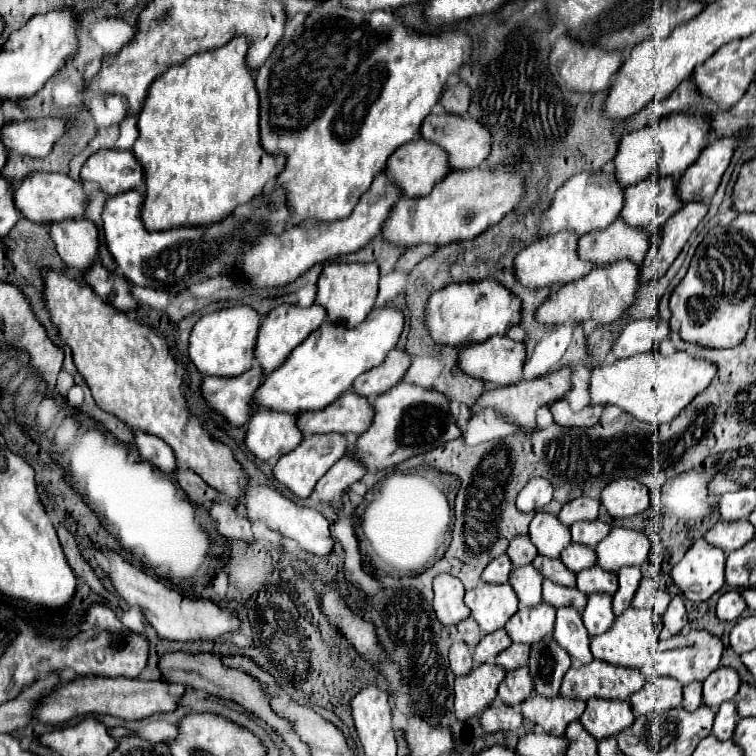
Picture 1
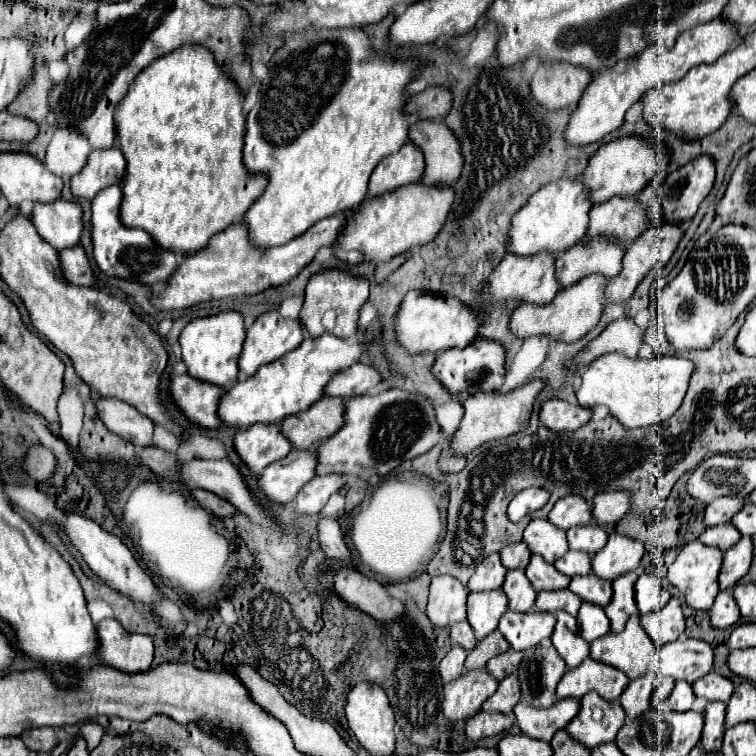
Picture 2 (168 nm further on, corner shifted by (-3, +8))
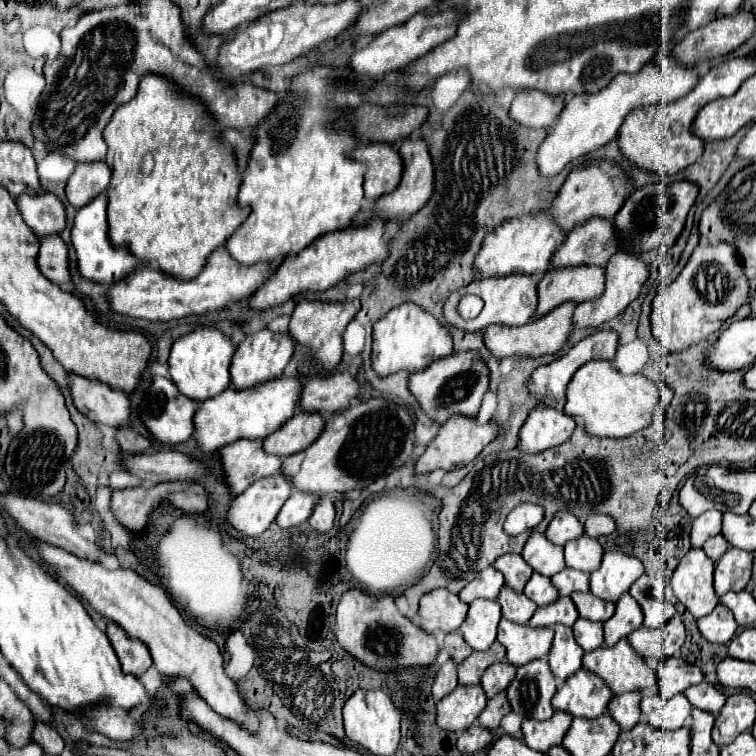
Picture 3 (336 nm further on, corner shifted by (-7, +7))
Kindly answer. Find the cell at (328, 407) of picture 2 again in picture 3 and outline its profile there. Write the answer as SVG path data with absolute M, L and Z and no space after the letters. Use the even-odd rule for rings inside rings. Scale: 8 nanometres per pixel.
M296 412L280 430L262 440L264 452L286 458L306 450L322 432L326 420L318 412Z

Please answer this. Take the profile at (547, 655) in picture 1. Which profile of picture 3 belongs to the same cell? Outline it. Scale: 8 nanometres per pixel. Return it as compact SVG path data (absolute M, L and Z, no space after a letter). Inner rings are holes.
M546 658L532 660L518 668L516 678L510 682L506 694L512 706L512 712L522 718L548 720L552 718L552 696L556 692L554 674L548 668Z

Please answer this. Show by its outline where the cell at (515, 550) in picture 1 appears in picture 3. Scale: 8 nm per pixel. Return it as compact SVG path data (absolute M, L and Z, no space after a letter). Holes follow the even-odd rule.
M504 554L492 564L504 576L504 584L516 592L522 592L532 576L532 568L524 562L520 554Z

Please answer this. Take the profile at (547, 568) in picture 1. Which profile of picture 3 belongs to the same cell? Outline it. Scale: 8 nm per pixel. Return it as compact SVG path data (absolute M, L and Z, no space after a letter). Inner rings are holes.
M532 574L532 578L528 580L524 594L534 600L538 606L548 606L552 602L558 600L558 592L556 588L550 584L550 578L542 578L542 574Z

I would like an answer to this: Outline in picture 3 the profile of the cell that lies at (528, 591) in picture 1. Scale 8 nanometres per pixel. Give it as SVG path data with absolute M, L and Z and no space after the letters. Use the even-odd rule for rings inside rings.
M502 586L500 590L500 596L496 600L502 608L502 618L510 620L510 622L516 622L516 624L526 624L534 610L538 608L532 600L528 600L524 594L516 594L514 590L510 590L508 586Z

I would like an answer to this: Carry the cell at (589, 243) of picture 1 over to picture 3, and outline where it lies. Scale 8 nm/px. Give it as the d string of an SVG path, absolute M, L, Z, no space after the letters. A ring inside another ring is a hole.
M576 266L548 270L538 284L538 306L534 318L540 318L564 302L586 302L600 298L604 290L604 268Z

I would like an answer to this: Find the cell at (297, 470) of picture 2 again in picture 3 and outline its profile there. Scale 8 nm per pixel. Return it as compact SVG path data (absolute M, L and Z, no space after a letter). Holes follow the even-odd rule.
M284 476L262 478L230 502L226 522L244 536L260 536L274 522L280 506L290 496L292 484Z

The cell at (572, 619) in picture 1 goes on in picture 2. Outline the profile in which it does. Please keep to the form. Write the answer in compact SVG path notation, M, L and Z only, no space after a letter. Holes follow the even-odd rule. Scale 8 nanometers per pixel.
M560 611L556 613L556 619L558 623L552 633L552 643L570 669L578 667L588 657L590 645L580 637L580 633L576 633L576 617Z

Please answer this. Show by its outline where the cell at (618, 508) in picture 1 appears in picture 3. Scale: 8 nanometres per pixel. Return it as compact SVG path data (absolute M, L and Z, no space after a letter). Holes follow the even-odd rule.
M592 514L588 516L588 520L584 522L584 534L588 534L590 538L600 538L600 536L608 536L614 532L614 520L606 514Z

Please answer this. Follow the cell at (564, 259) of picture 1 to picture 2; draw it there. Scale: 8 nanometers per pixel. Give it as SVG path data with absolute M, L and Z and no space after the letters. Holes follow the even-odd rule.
M508 253L490 275L488 279L490 299L484 295L484 301L496 303L506 299L520 299L522 303L536 303L536 305L550 303L554 295L560 291L560 285L556 285L556 265L552 265L554 259L556 253L536 253L536 257L516 257L514 253Z

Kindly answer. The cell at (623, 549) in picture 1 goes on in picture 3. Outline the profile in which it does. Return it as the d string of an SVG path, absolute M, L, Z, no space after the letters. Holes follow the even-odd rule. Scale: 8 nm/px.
M606 552L602 566L590 574L590 592L606 602L618 602L642 574L644 566L638 558L622 552Z

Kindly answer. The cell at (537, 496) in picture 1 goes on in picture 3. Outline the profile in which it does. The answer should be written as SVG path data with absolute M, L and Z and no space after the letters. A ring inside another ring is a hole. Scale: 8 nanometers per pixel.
M536 504L516 506L504 522L504 532L508 536L518 536L522 532L532 532L542 522L542 518L544 518L542 506L536 506Z

